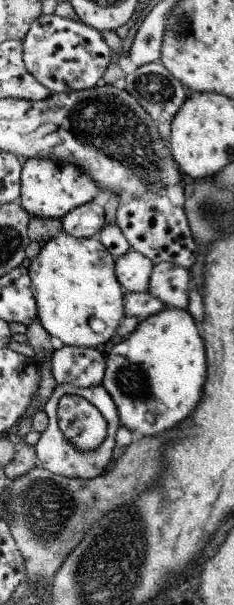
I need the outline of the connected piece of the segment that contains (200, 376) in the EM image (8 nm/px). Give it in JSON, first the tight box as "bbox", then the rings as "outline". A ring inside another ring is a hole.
{"bbox":[102,306,207,436],"outline":[[[165,306],[161,312],[143,319],[123,342],[112,346],[106,359],[105,376],[102,385],[113,398],[120,424],[141,436],[155,436],[179,426],[185,418],[193,414],[201,396],[207,376],[207,360],[203,338],[197,332],[197,324],[185,308]]]}

